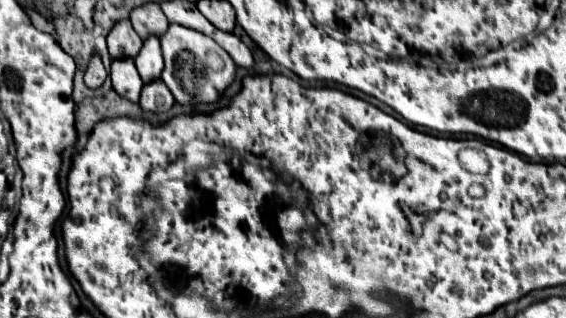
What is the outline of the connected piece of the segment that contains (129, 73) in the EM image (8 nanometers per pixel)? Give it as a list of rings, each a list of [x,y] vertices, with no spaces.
[[[113,61],[111,63],[111,81],[113,81],[113,89],[127,97],[129,101],[137,103],[139,101],[139,93],[143,87],[143,81],[135,69],[135,61]]]

